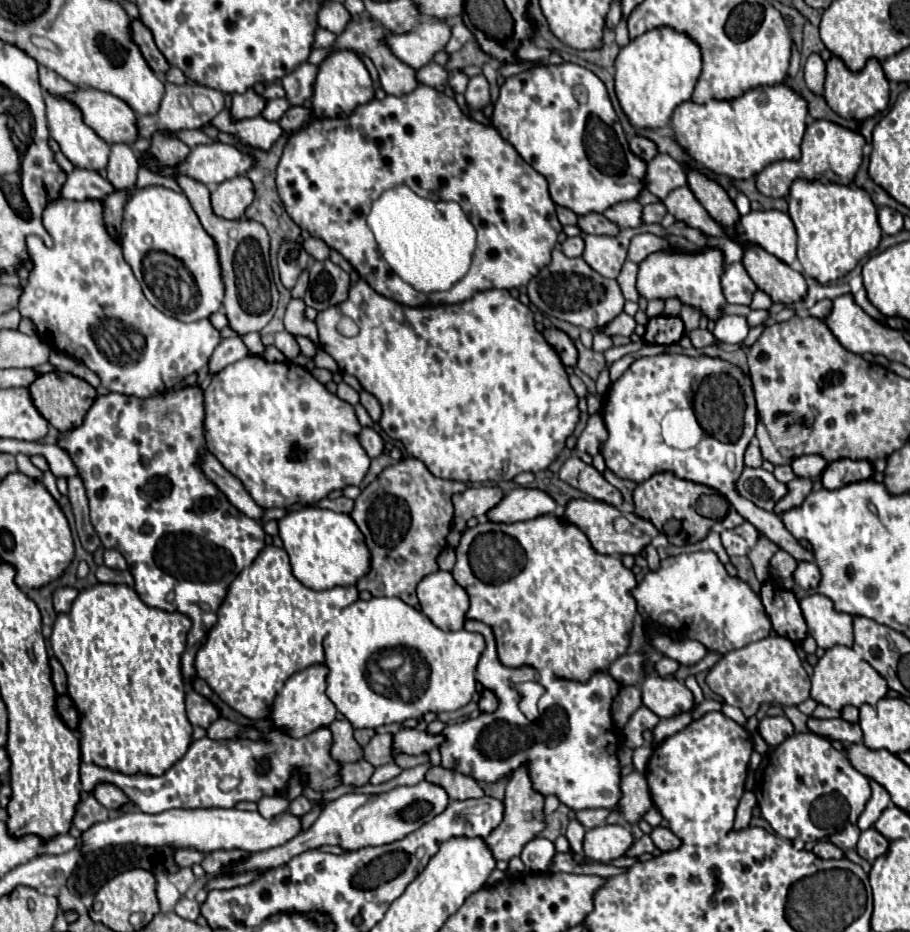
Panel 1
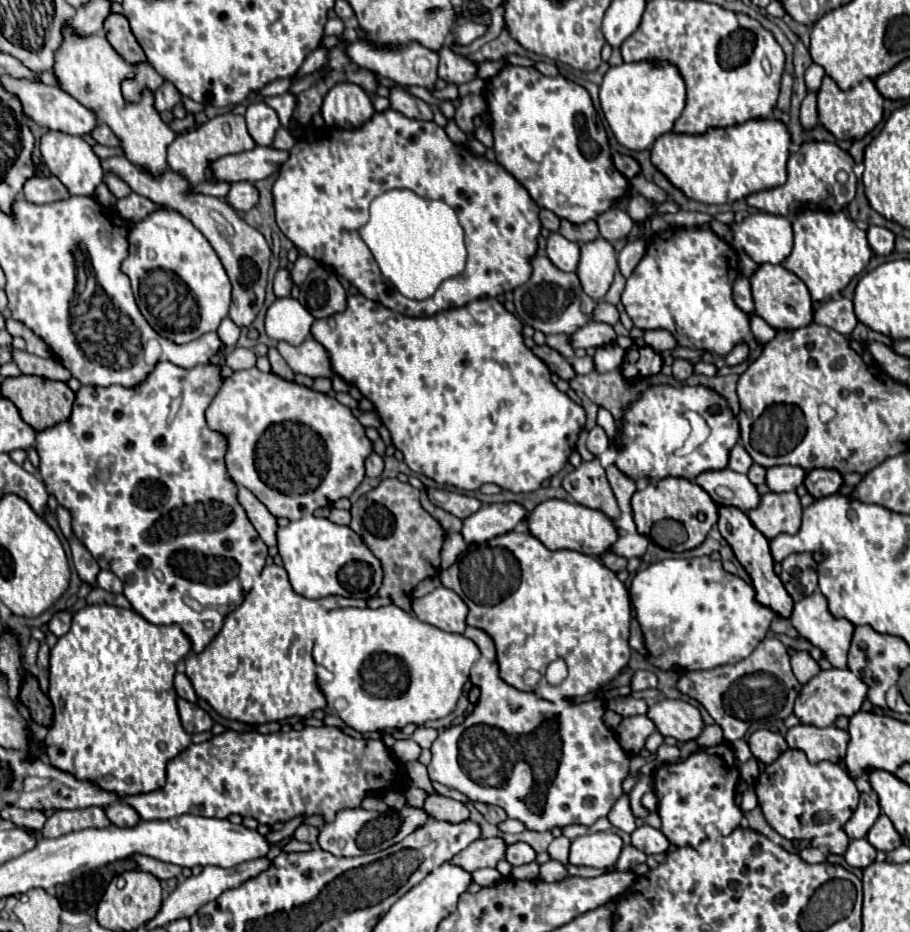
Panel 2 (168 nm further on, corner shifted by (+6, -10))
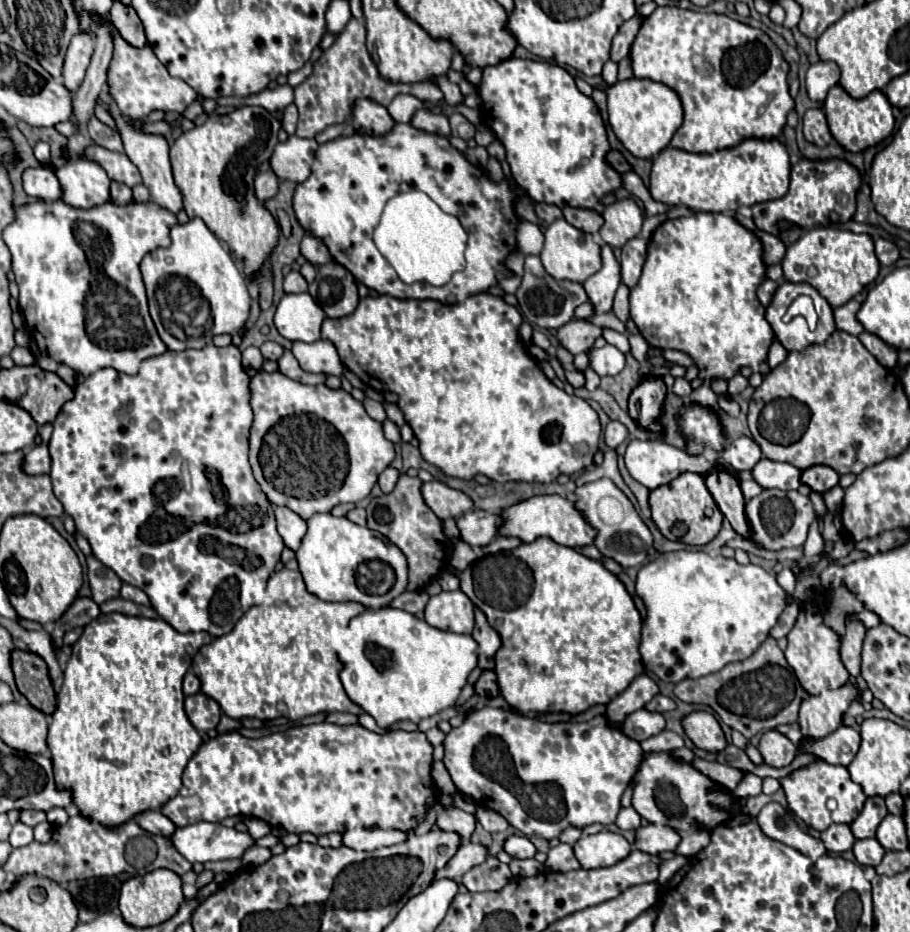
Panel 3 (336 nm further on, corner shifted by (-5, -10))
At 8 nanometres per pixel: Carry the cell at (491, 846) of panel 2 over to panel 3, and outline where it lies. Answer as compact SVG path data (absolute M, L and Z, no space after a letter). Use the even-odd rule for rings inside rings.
M467 842L467 844L461 844L459 850L455 852L455 856L441 868L435 872L435 880L441 880L441 878L449 878L449 880L461 880L461 876L471 870L473 866L481 864L485 858L487 858L487 848L481 846L481 844L473 844L473 842Z

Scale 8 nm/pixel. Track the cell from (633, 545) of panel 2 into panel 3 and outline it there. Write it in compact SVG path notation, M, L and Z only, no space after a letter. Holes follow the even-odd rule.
M601 478L589 484L577 486L575 494L577 494L577 500L573 502L575 508L583 514L587 524L597 530L593 544L599 548L599 552L607 558L613 558L623 568L643 564L647 558L647 550L653 546L653 536L645 526L645 522L639 518L629 498L609 478Z

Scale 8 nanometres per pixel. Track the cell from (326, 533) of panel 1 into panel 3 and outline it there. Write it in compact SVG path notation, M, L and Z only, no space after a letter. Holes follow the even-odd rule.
M315 514L313 518L307 520L307 524L309 524L309 530L301 542L301 548L297 550L297 562L299 562L303 580L307 584L307 590L311 594L315 594L317 598L325 602L359 602L369 610L379 610L379 608L387 608L393 598L405 592L407 558L395 544L391 544L377 532L369 530L367 526L353 524L345 516L337 518L333 514Z

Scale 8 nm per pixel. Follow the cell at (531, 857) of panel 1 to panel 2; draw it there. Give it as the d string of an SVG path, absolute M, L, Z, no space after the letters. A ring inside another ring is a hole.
M518 842L518 844L510 844L508 850L506 850L506 860L512 864L512 866L522 866L522 864L530 864L536 860L536 852L532 846L524 844L524 842Z

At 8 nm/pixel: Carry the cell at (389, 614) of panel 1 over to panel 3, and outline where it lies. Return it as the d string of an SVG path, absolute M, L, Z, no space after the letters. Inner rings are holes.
M395 608L361 612L349 622L347 634L349 656L341 656L341 662L345 664L345 668L341 670L343 688L349 698L361 706L361 710L377 720L381 728L387 728L389 724L399 720L413 720L417 724L421 718L433 716L453 706L467 682L469 672L477 666L477 642L471 636L431 628L425 620L419 620L413 614Z

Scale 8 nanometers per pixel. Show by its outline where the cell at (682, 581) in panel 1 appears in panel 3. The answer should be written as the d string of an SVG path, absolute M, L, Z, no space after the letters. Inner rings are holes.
M689 550L667 552L645 564L637 574L635 592L647 608L639 648L643 666L673 684L749 658L787 606L787 592L761 566L743 566L735 558Z

